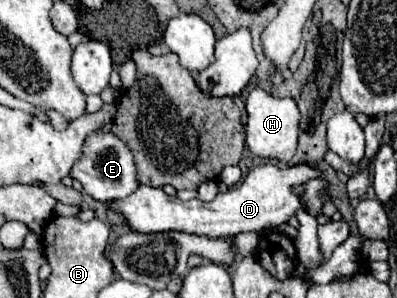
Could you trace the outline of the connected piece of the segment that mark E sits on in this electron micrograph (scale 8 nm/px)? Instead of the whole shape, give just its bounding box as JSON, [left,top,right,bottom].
[71,130,139,204]

